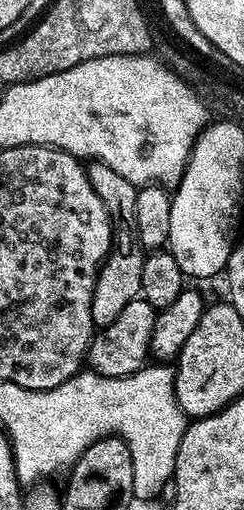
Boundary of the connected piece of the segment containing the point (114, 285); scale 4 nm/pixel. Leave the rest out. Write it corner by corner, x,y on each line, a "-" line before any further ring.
93,162
87,168
91,186
95,186
95,192
99,198
103,198
103,206
109,215
109,221
113,224
113,246
105,263
101,265
95,290
91,298
91,318
98,329
106,328
119,314
123,314
123,306
127,302
138,299
141,296
143,264
147,255
146,249
141,247
139,234
135,226
135,206
137,205
137,188
123,174
115,174
111,166
100,162

